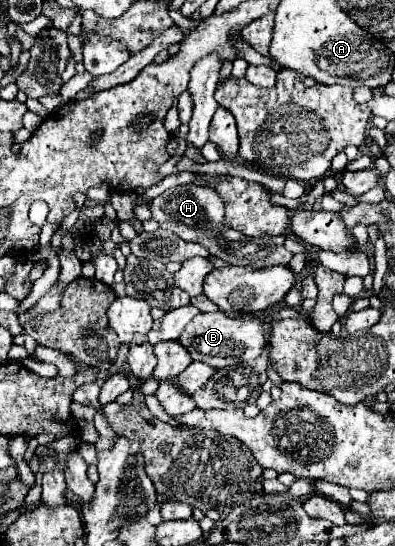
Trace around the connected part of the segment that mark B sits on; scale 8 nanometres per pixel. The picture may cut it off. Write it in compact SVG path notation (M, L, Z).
M212 312L212 314L198 314L180 334L178 342L188 350L192 360L210 364L212 368L226 368L230 364L240 364L254 360L262 354L264 348L264 330L262 324L256 318L240 316L230 318L224 312Z

